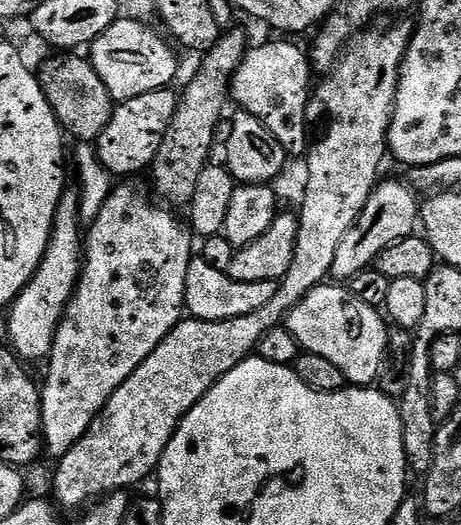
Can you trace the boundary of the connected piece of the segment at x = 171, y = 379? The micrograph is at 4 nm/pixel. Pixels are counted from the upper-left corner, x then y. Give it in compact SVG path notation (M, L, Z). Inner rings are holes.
M400 17L389 22L392 23L389 27L373 26L357 34L337 59L335 67L327 72L328 80L320 87L320 99L328 106L332 124L329 125L328 132L317 143L315 140L307 152L308 180L304 183L304 200L300 203L300 211L298 210L300 224L294 245L294 261L290 261L290 269L286 269L284 278L279 280L274 297L270 297L270 301L266 301L262 309L246 313L246 317L230 317L226 321L202 321L188 317L181 321L160 342L158 349L154 349L154 353L150 353L150 357L146 357L146 361L142 361L142 365L138 365L131 377L114 392L81 439L67 453L59 456L57 463L60 464L56 467L52 487L56 490L55 502L61 508L87 508L93 501L111 495L114 491L127 492L128 487L142 482L148 474L149 478L159 468L162 453L166 445L170 445L172 435L186 413L194 409L196 402L223 375L230 373L230 369L237 367L243 359L249 358L255 352L258 341L262 341L262 337L270 333L270 329L281 326L294 305L298 305L298 301L302 301L302 297L306 297L310 289L321 286L331 276L334 253L338 253L342 237L350 233L362 209L366 209L366 201L370 201L370 193L381 178L379 167L384 163L384 155L386 159L389 154L388 130L392 124L396 90L400 84L400 66L414 30L413 24L408 24L404 19L407 18Z

